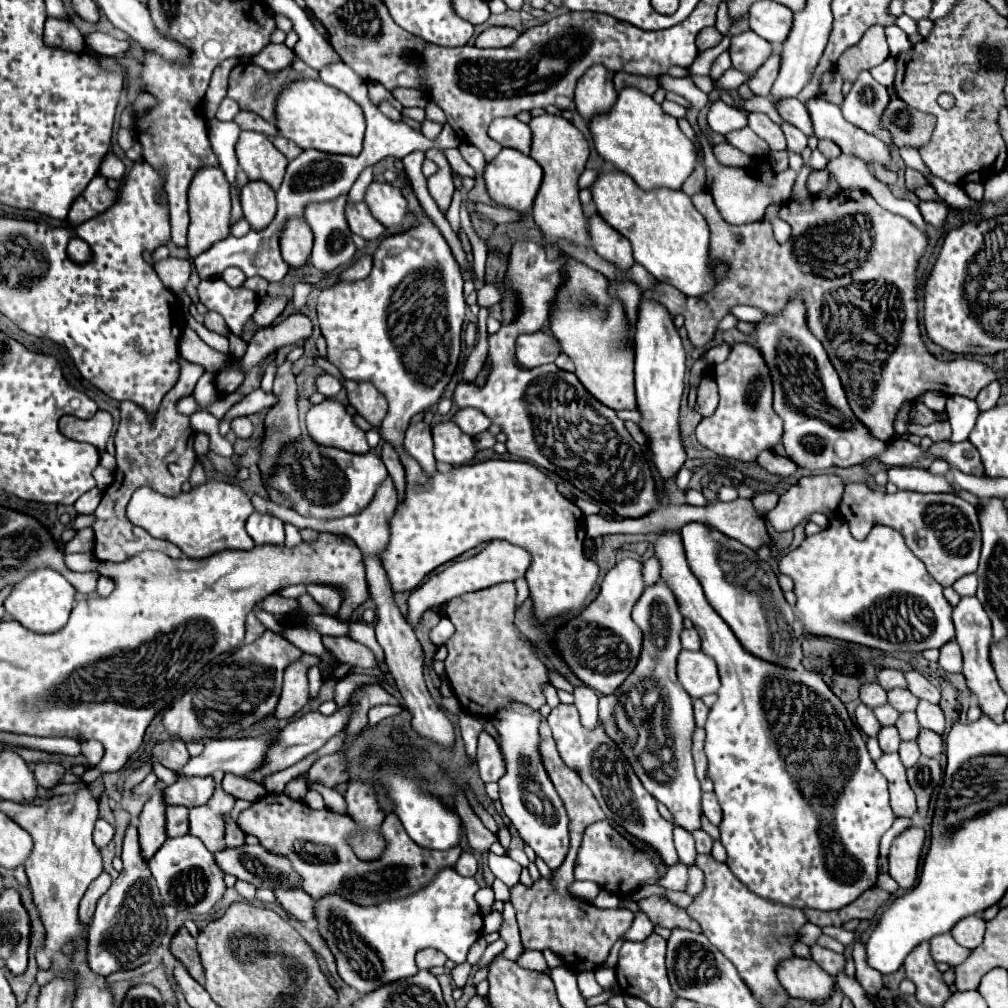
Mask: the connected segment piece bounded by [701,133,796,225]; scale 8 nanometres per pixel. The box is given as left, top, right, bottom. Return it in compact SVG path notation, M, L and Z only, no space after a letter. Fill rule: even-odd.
M701 135L702 149L704 149L704 165L706 165L706 185L716 201L718 211L722 213L724 221L728 221L730 225L744 225L744 223L754 223L760 221L760 217L764 217L766 207L770 205L782 205L786 201L790 201L792 197L792 187L796 181L796 171L788 169L782 173L776 173L772 183L764 183L760 179L754 179L754 175L746 169L730 169L724 167L716 161L716 157L712 155L712 141L708 139L708 135Z

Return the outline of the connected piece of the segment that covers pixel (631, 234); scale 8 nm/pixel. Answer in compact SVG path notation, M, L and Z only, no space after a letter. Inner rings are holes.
M600 171L590 185L598 215L620 235L624 235L640 263L658 281L674 285L686 295L702 295L714 287L714 267L710 267L710 231L706 219L682 191L656 189L642 191L632 177L622 171Z

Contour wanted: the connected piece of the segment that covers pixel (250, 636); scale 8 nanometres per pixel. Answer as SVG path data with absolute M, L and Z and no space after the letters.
M250 613L246 619L246 643L256 641L264 631L266 631L266 627L258 621L258 617L254 613Z

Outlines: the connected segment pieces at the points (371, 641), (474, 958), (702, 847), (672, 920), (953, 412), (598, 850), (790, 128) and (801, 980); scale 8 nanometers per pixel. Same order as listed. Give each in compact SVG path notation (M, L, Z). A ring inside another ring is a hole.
M364 622L351 623L348 635L367 647L375 654L377 660L382 663L385 661L383 649L380 647L375 636L374 627Z
M480 936L479 939L472 945L467 955L467 962L472 966L478 964L478 961L482 958L486 947L488 946L487 942L484 939L484 936Z
M698 829L698 831L692 833L692 837L694 837L694 841L696 841L698 853L706 853L706 855L708 855L708 853L712 851L712 837L710 837L706 831Z
M652 895L648 899L642 899L638 903L638 909L652 921L654 927L666 927L666 929L690 929L696 933L702 933L700 925L688 917L686 909L670 903L664 895Z
M960 395L949 396L945 410L948 413L950 425L954 425L950 443L960 443L960 441L968 439L980 414L976 401Z
M598 821L586 827L582 845L578 849L576 865L574 865L574 879L594 881L600 887L616 893L616 895L630 895L634 893L642 881L658 877L658 865L652 861L656 859L650 851L642 853L634 849L622 835L618 835L608 821Z
M786 121L780 125L784 135L786 135L786 141L788 141L788 151L794 151L794 153L802 153L802 149L808 145L808 139L804 137L804 133L800 133L800 129L796 129L794 125L788 125Z
M788 957L776 967L776 975L790 997L824 1001L834 989L834 979L812 959Z

